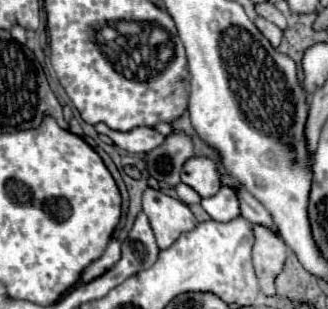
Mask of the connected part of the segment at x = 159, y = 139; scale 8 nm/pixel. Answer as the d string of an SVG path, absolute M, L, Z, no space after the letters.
M99 123L97 133L107 135L117 147L129 151L129 153L149 153L155 147L159 147L159 143L163 143L163 135L151 127L135 127L133 131L121 133L121 131L113 131L109 129L105 123Z

